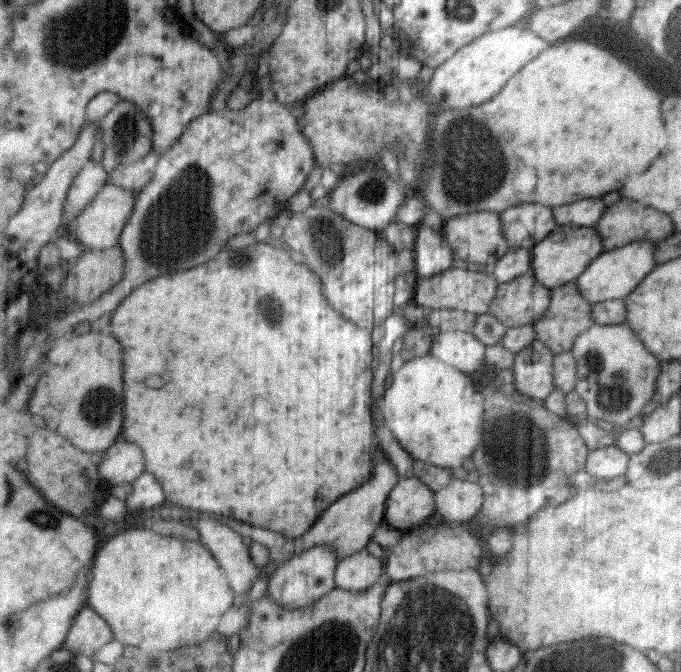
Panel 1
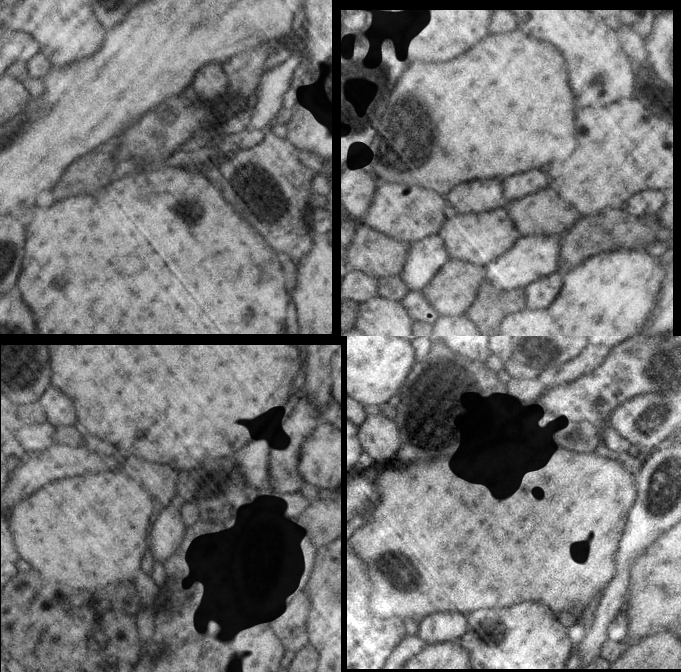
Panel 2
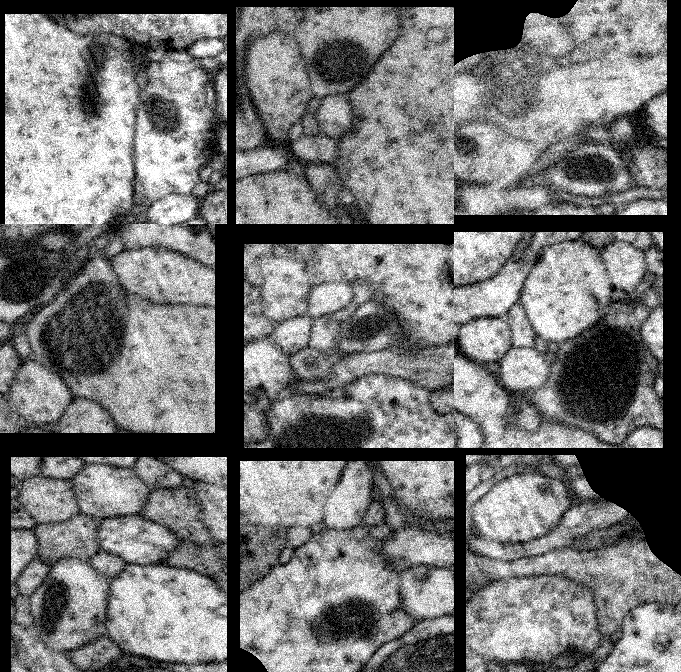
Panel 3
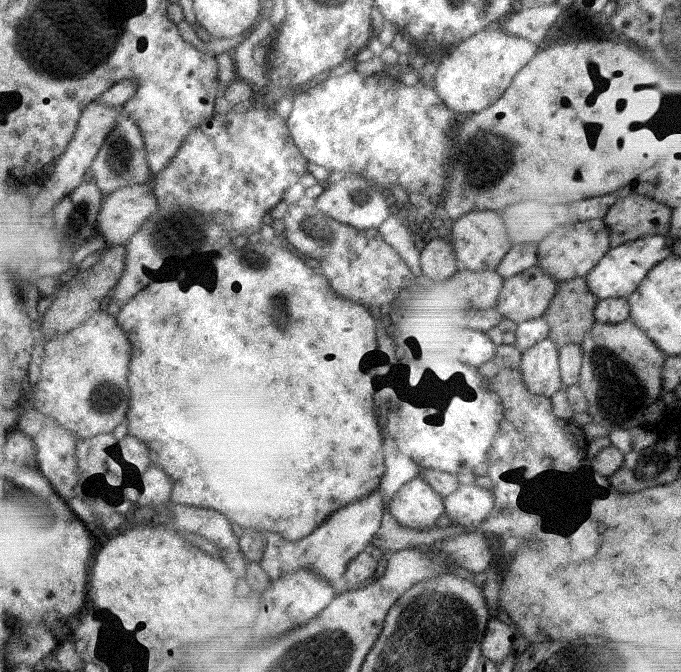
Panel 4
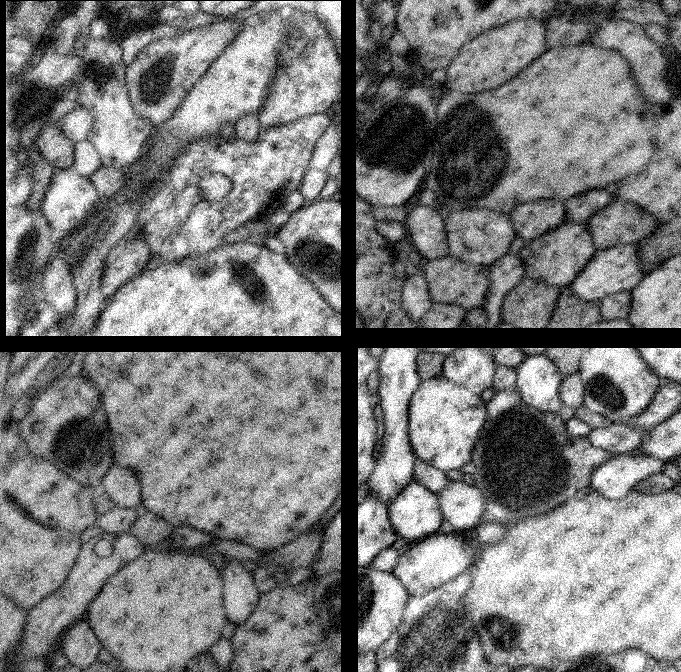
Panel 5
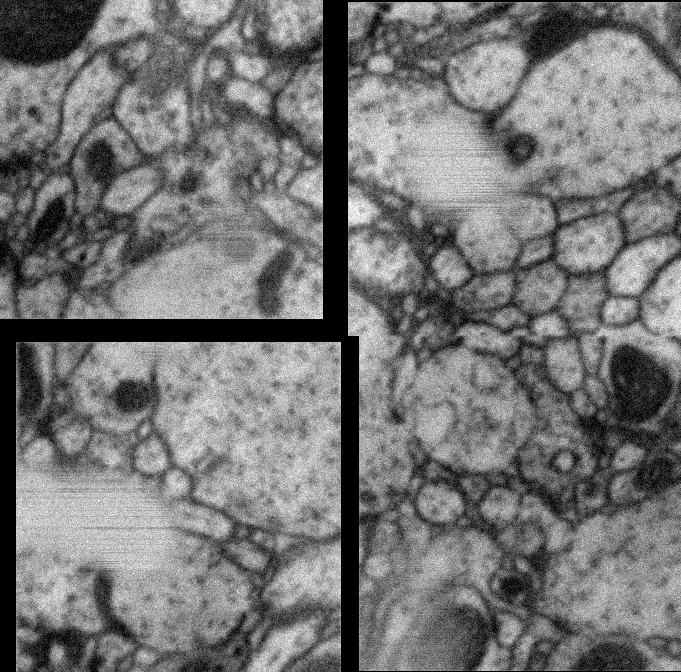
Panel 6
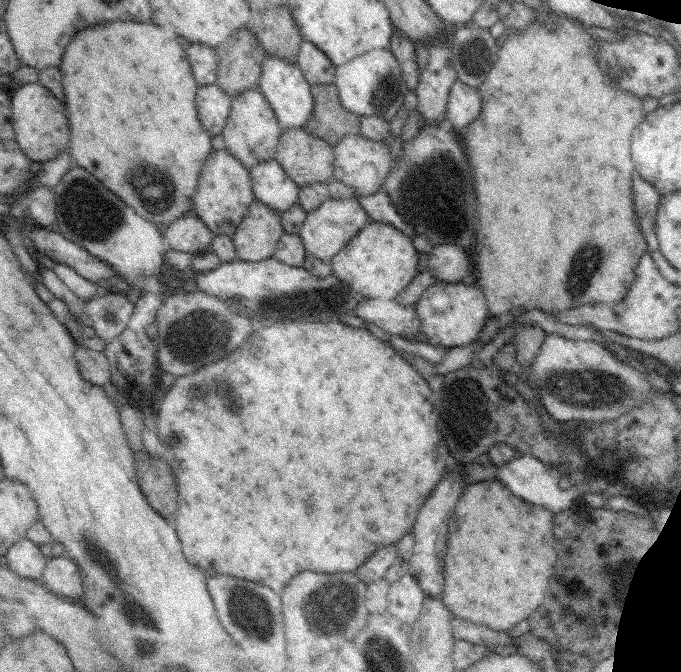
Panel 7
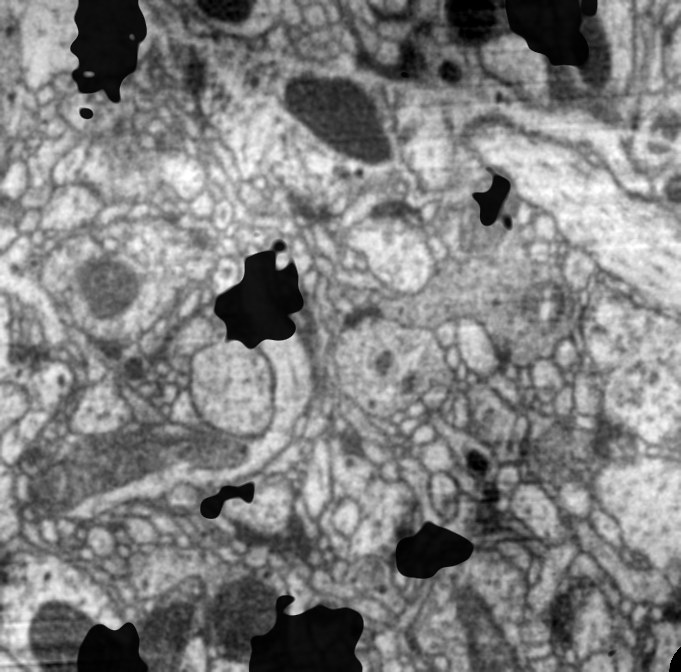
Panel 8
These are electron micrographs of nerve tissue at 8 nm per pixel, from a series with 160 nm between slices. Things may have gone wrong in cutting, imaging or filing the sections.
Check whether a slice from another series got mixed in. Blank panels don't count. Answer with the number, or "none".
8

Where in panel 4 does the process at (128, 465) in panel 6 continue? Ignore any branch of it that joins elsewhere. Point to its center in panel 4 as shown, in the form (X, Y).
(94, 455)

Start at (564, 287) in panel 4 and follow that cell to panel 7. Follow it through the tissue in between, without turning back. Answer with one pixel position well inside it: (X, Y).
(329, 120)

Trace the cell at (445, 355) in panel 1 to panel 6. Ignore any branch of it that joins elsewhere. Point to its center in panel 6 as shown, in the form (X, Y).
(488, 336)

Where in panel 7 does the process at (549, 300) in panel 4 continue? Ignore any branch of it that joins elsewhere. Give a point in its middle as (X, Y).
(306, 157)

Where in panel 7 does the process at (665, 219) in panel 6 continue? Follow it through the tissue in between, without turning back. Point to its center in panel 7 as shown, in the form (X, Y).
(241, 57)

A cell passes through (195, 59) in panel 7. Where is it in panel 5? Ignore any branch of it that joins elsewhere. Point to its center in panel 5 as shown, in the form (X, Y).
(581, 207)

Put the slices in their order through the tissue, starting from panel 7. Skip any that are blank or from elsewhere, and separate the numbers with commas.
7, 2, 5, 3, 1, 4, 6

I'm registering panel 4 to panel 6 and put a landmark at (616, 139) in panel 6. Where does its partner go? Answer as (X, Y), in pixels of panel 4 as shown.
(609, 137)

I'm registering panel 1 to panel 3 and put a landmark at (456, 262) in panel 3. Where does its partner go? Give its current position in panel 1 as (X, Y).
(330, 467)

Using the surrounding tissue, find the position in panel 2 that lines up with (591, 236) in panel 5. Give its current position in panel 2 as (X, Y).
(527, 220)

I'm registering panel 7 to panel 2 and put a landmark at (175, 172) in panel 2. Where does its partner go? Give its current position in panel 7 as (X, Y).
(166, 410)

